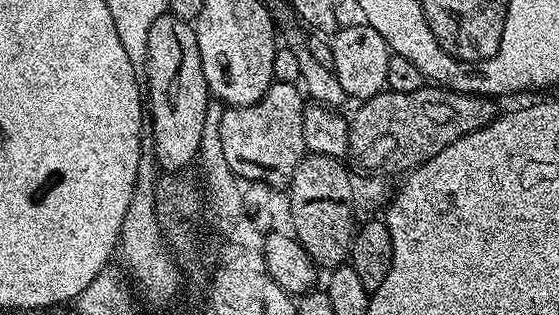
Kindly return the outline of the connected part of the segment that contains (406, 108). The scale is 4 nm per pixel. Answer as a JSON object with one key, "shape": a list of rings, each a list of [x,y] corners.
{"shape":[[[426,85],[414,93],[387,89],[363,100],[348,119],[352,131],[352,163],[360,170],[406,167],[428,155],[442,153],[446,145],[496,120],[497,100],[487,95],[461,95],[439,85]]]}

